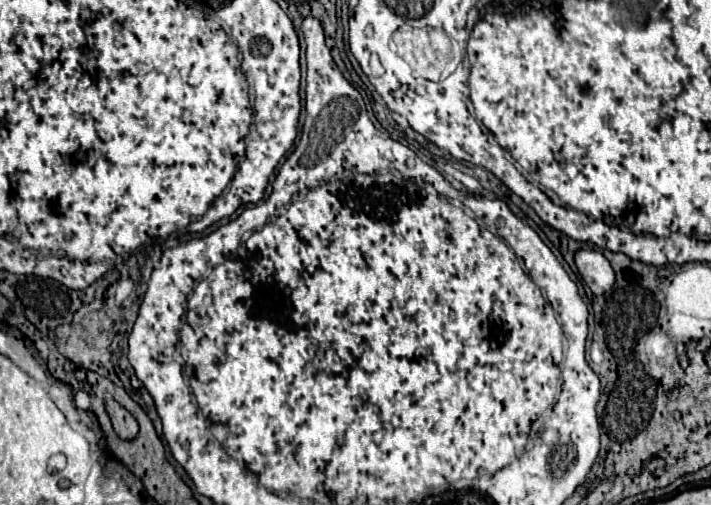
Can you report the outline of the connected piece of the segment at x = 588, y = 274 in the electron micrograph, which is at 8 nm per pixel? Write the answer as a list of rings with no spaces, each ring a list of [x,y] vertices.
[[[582,248],[574,254],[574,262],[578,266],[580,276],[588,284],[594,294],[604,294],[614,286],[614,270],[602,252]]]

